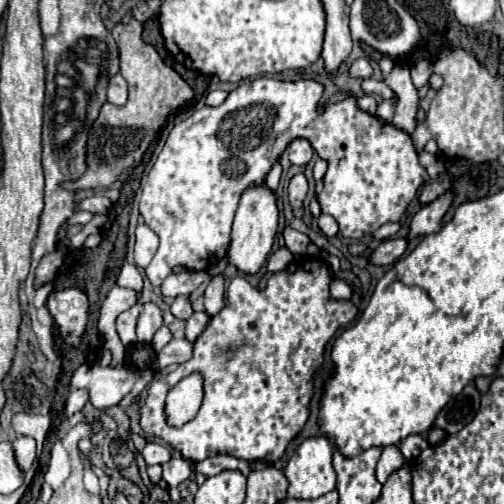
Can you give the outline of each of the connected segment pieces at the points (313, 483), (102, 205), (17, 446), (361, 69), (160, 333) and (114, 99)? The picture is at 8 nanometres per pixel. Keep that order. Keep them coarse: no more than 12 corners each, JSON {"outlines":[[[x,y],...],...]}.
{"outlines":[[[304,439],[284,469],[292,499],[336,487],[332,443]],[[104,195],[84,199],[78,209],[108,213],[112,201]],[[18,437],[14,443],[16,461],[24,471],[36,461],[36,441]],[[356,59],[350,65],[350,77],[370,77],[368,59]],[[164,324],[155,333],[151,346],[159,351],[167,345],[172,334]],[[122,75],[108,83],[108,101],[118,107],[128,101],[128,83]]]}

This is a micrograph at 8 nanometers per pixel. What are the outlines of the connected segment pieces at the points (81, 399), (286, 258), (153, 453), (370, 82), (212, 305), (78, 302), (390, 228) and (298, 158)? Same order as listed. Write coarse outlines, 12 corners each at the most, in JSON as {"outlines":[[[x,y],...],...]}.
{"outlines":[[[86,389],[72,391],[66,399],[66,415],[74,415],[88,401]],[[286,247],[270,253],[268,271],[284,271],[294,261]],[[148,441],[142,457],[146,465],[166,463],[170,451]],[[364,79],[365,94],[375,93],[388,99],[394,91],[382,80]],[[226,259],[208,273],[204,293],[204,309],[210,317],[224,309]],[[76,287],[50,293],[46,307],[64,343],[78,347],[88,319]],[[384,223],[374,233],[378,241],[396,235],[398,223]],[[306,139],[290,143],[290,163],[308,165],[314,147]]]}

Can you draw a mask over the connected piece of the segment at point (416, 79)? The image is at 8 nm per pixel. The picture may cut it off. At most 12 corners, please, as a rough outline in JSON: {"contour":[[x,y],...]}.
{"contour":[[418,61],[410,67],[412,83],[422,89],[432,75],[432,65]]}

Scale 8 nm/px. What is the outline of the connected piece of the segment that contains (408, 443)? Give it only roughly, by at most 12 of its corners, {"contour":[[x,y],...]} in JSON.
{"contour":[[408,435],[400,451],[408,461],[428,447],[424,435]]}

